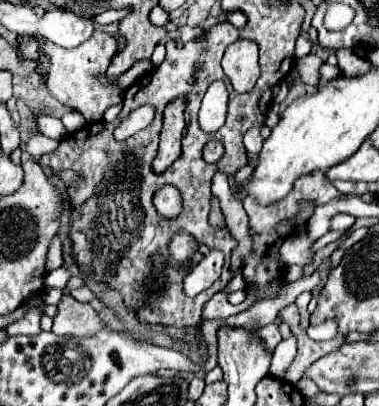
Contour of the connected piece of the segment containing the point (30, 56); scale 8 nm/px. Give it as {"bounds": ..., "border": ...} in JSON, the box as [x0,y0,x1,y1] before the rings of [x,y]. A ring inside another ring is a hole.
{"bounds":[18,36,44,74],"border":[[[18,36],[18,54],[26,60],[34,60],[38,74],[44,72],[40,64],[40,54],[38,54],[38,42],[34,36]]]}

